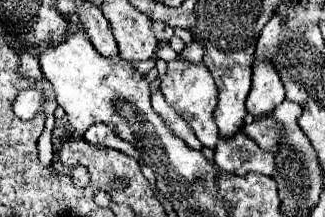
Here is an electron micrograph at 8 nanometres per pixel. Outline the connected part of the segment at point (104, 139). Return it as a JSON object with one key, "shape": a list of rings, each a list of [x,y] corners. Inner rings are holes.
{"shape":[[[93,124],[87,132],[85,132],[85,140],[89,144],[99,144],[99,146],[109,146],[109,148],[115,148],[135,160],[139,160],[139,152],[135,148],[131,148],[129,142],[121,140],[117,134],[113,134],[113,130],[107,126],[107,124]]]}

